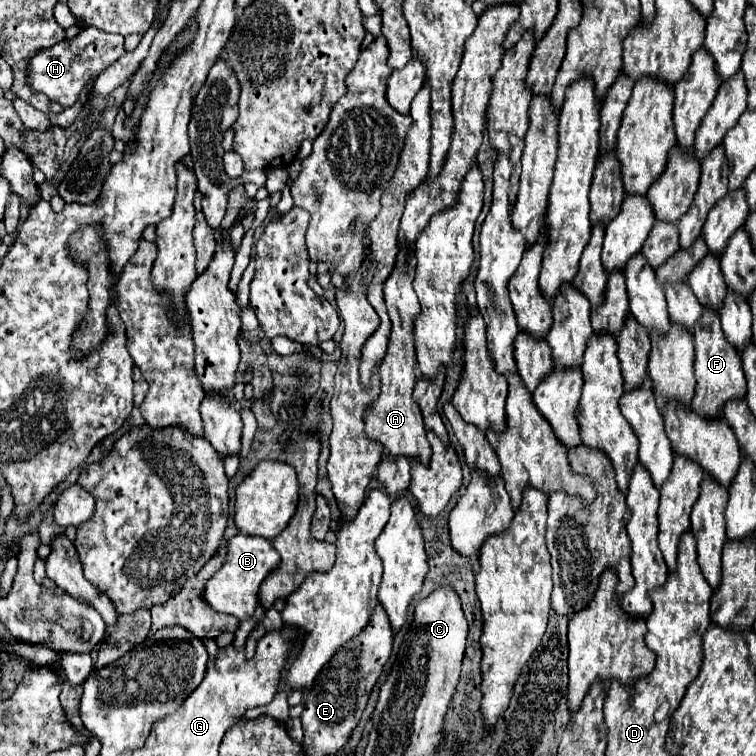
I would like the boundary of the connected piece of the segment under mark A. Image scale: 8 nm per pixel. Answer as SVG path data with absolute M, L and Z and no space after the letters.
M399 251L397 267L391 273L391 279L385 283L385 303L391 317L391 337L389 337L389 349L387 355L379 367L381 377L381 395L371 405L371 409L365 413L365 435L367 439L379 443L389 451L391 457L409 457L419 459L423 465L431 461L431 447L425 437L423 417L413 401L413 389L417 385L417 363L415 363L415 343L413 343L413 325L415 317L419 315L421 307L417 301L417 295L413 291L413 275L415 275L415 257L411 257L409 263L405 263L405 253Z

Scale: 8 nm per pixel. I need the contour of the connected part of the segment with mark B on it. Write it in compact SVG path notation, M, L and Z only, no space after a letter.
M243 533L235 535L231 541L227 541L225 563L205 585L207 603L219 613L229 613L243 621L255 611L259 587L267 579L267 575L279 567L279 563L281 563L281 557L269 539L255 537L255 535L243 535Z

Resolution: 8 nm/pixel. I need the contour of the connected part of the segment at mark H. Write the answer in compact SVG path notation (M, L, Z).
M85 27L81 33L71 41L61 41L53 47L39 49L27 65L27 85L33 93L47 95L49 101L59 103L63 107L71 107L77 99L81 89L87 81L95 81L97 75L115 63L123 55L123 35L99 31L95 27Z

